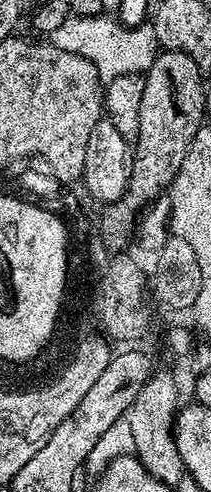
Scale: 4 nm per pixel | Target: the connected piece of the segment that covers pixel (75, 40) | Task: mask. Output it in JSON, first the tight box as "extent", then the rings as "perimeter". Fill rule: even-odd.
{"extent":[49,16,161,80],"perimeter":[[[111,16],[67,18],[65,24],[57,28],[57,32],[50,34],[49,42],[65,52],[80,54],[89,60],[89,64],[97,68],[100,78],[104,80],[120,78],[123,74],[143,74],[161,50],[155,29],[150,24],[129,27]]]}

